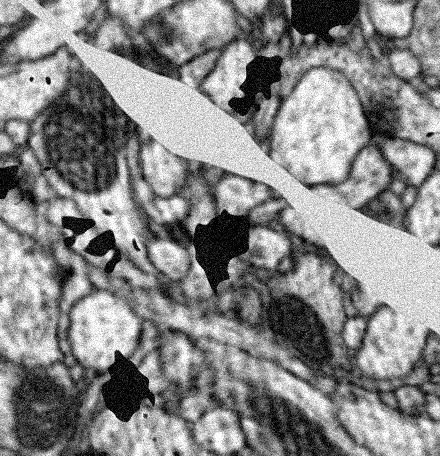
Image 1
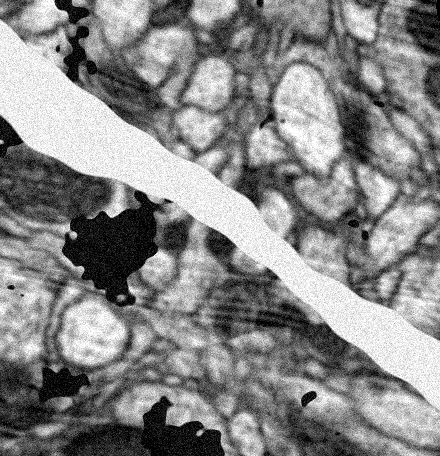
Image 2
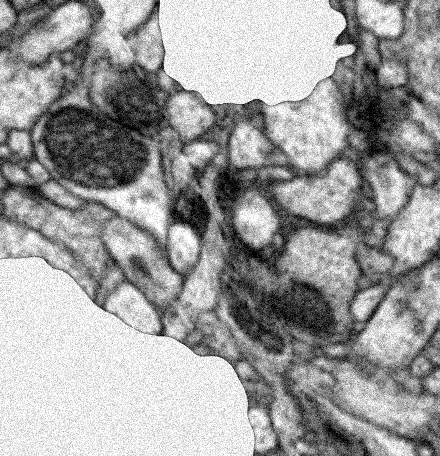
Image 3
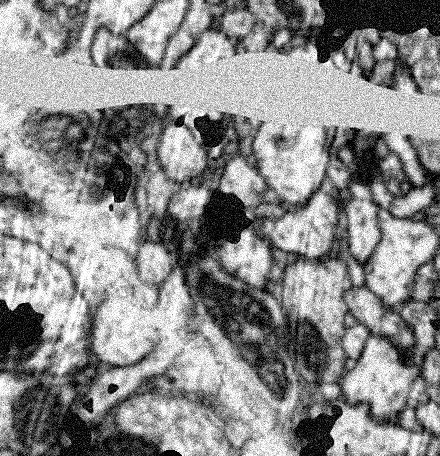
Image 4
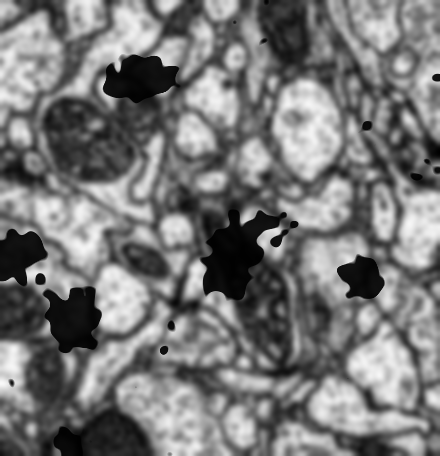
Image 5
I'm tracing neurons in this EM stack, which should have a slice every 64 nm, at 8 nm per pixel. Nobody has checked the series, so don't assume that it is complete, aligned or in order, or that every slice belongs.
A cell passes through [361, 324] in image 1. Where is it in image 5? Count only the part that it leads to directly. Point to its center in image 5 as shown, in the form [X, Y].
[367, 319]

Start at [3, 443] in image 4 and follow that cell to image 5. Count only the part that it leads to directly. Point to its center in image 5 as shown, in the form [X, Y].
[33, 376]

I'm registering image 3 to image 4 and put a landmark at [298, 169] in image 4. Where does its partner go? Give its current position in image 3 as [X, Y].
[312, 133]

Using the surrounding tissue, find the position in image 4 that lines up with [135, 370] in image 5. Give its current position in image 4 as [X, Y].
[144, 392]

